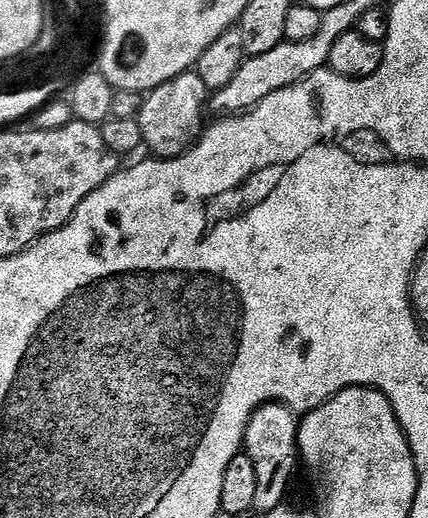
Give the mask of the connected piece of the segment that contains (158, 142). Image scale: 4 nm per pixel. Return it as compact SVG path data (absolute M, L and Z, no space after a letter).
M194 70L178 74L174 78L170 78L170 82L162 82L162 86L152 89L151 92L144 96L138 117L142 126L144 148L147 151L152 151L149 153L156 158L182 155L187 148L192 147L196 143L202 129L205 127L204 108L206 112L206 101L209 99L209 96L210 90L206 86L206 82L202 82L202 78Z

